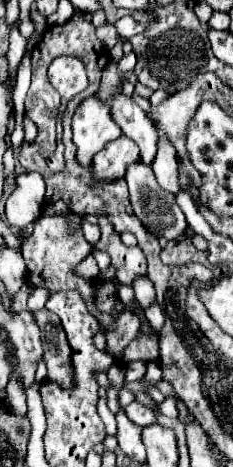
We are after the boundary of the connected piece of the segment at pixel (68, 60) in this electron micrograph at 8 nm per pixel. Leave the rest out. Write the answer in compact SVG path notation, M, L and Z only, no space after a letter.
M71 56L55 58L49 66L49 82L61 94L61 106L56 127L63 127L62 111L65 110L67 102L75 94L79 94L87 88L87 74L85 74L83 62L79 58L71 58Z

